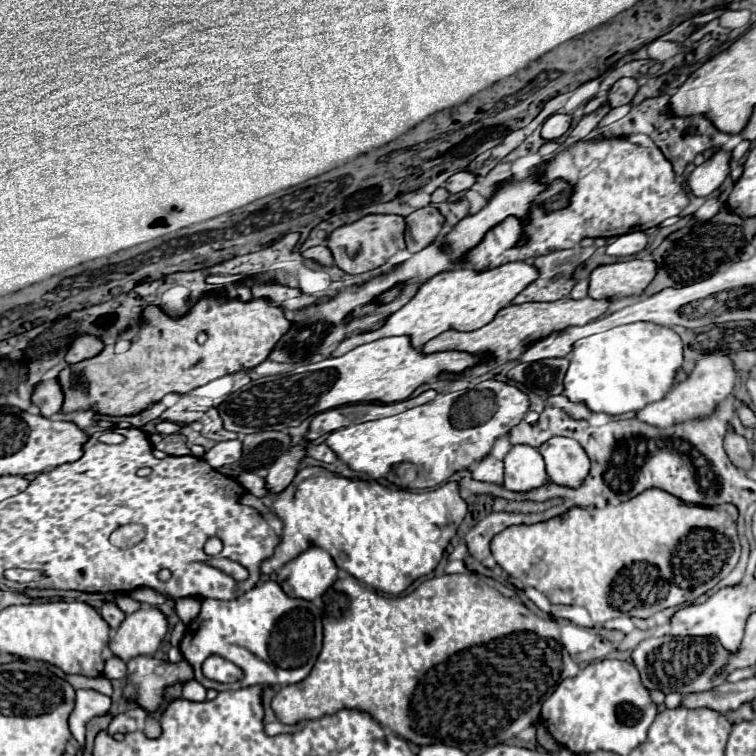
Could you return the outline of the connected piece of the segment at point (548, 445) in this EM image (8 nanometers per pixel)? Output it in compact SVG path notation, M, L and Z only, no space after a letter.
M552 437L538 447L546 461L548 479L556 485L576 489L590 473L590 459L578 441L568 437Z

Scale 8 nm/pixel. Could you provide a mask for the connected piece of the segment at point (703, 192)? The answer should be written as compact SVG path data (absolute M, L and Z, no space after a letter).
M718 151L714 157L710 157L706 163L696 167L688 175L688 187L694 197L708 197L712 195L724 179L730 175L730 151Z

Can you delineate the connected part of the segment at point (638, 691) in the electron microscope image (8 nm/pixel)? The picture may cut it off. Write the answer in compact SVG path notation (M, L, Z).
M604 659L586 665L576 677L564 679L544 701L540 721L552 739L574 755L588 755L598 749L626 755L646 741L656 713L656 703L640 683L638 669L626 661Z

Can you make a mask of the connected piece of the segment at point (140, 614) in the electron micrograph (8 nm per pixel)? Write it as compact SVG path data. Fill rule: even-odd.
M142 607L132 615L126 615L122 625L114 631L110 639L110 651L122 659L130 661L138 655L154 655L160 647L168 623L156 607Z

